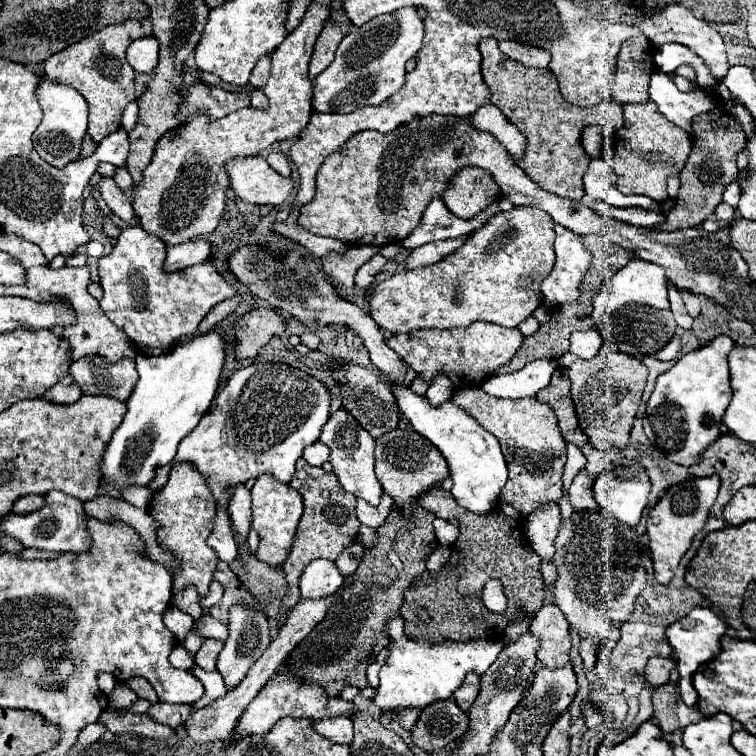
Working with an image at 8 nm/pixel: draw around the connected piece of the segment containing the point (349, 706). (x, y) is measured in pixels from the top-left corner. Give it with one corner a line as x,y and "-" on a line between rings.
275,674
265,686
263,690
255,696
255,700
247,706
247,710
243,712
243,716
239,718
231,738
239,740
243,736
253,736
253,734
267,734
267,730
281,718
291,716
291,718
313,718
313,720
321,720
321,718
335,718
335,716
351,716
355,714
355,704
353,702
345,702
341,698
329,698
325,696
323,688
319,688
317,684
301,684
295,678
287,676
287,674

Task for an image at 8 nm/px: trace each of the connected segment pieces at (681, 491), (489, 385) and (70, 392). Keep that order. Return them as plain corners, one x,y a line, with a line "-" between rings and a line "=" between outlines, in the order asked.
719,476
709,478
693,478
681,484
671,486
665,496
651,508
647,516
647,536
649,536
649,552
655,568
655,580
659,584
669,584
673,578
679,560
691,548
693,536
705,526
711,506
715,504
719,490
=
535,360
513,374
497,374
487,378
481,388
491,396
509,400
535,396
549,384
555,368
557,368
555,360
=
65,374
63,380
59,380
51,390
45,392
45,398
57,404
73,404
81,398
81,388
75,384
71,374

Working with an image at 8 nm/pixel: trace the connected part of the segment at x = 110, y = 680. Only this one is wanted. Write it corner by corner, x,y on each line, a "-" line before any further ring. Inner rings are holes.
103,672
103,674
99,674
97,676
97,684
99,684
99,688
101,688
101,692
105,692
105,694
109,694
113,688
115,688
115,684
117,684
117,680
113,678
113,674
109,674
109,672

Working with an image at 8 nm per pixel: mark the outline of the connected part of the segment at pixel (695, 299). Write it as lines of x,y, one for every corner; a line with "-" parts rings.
681,292
683,300
685,300
685,308
689,312
691,318
697,318
699,316
699,310
701,310
701,304
699,304
699,296
691,294
691,292

